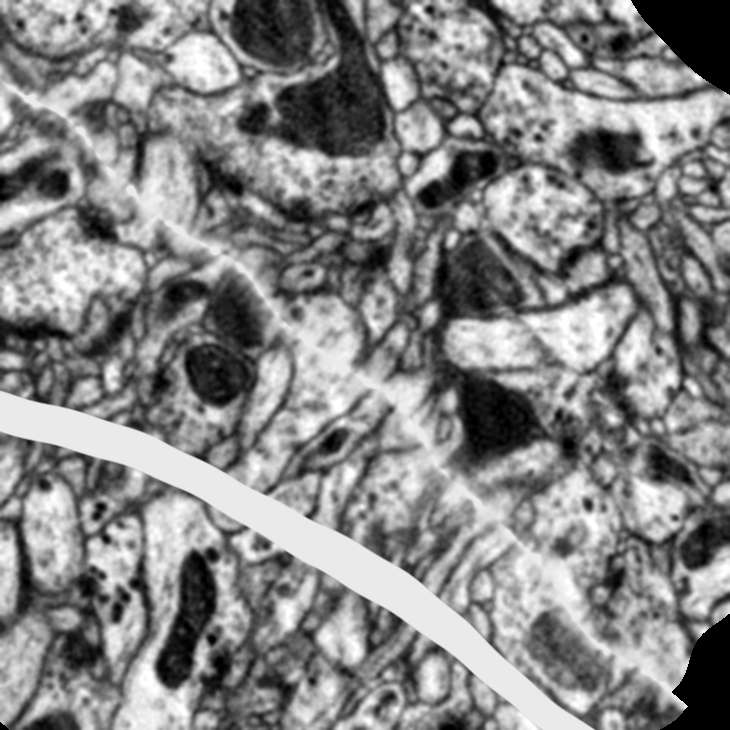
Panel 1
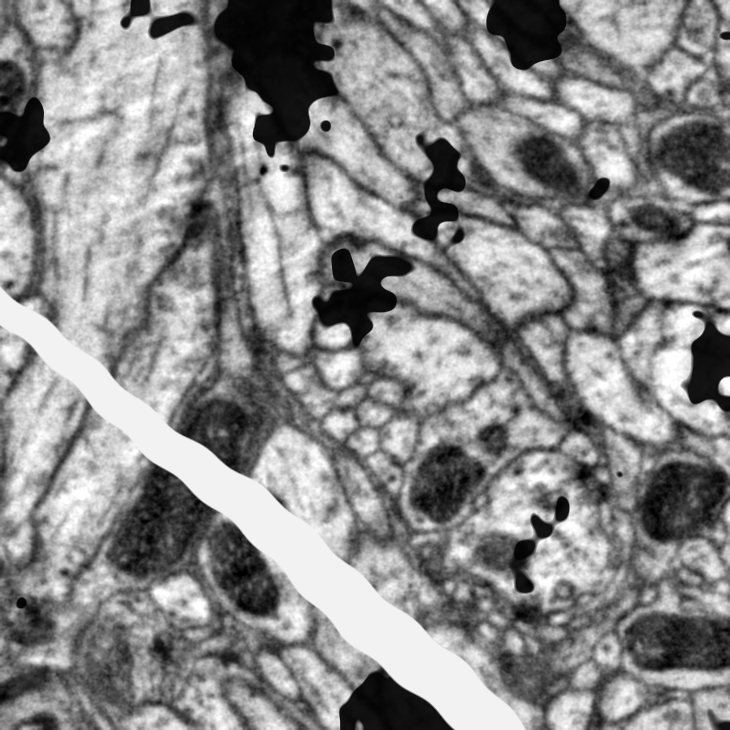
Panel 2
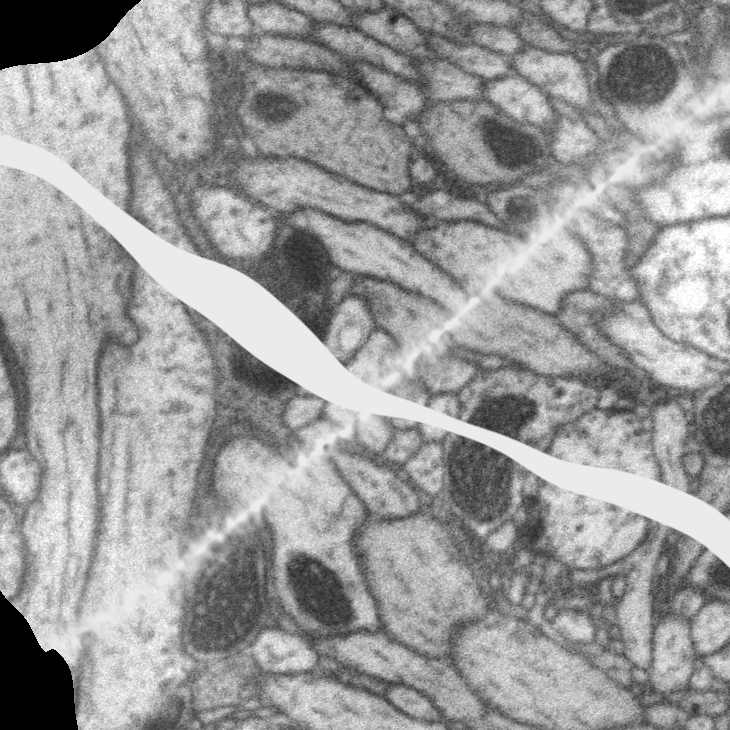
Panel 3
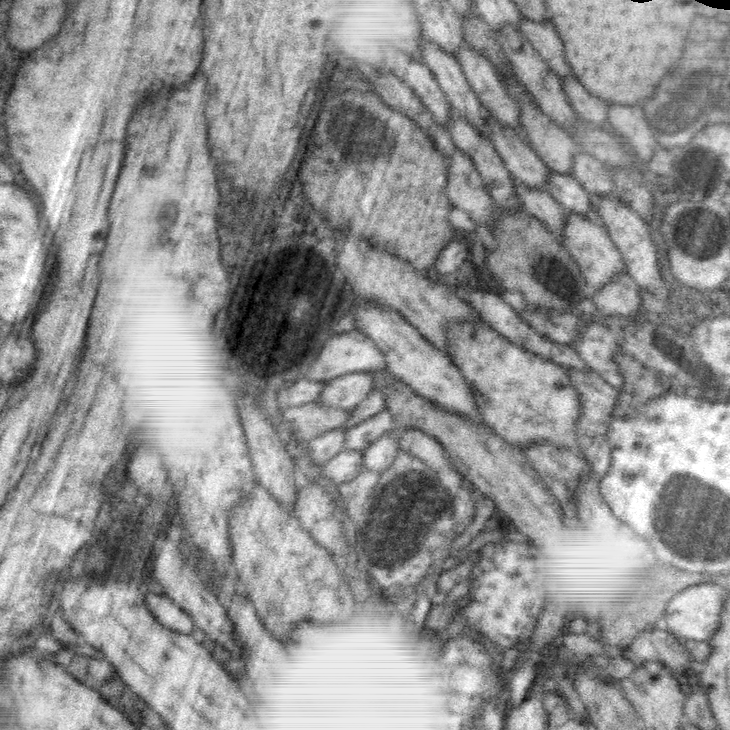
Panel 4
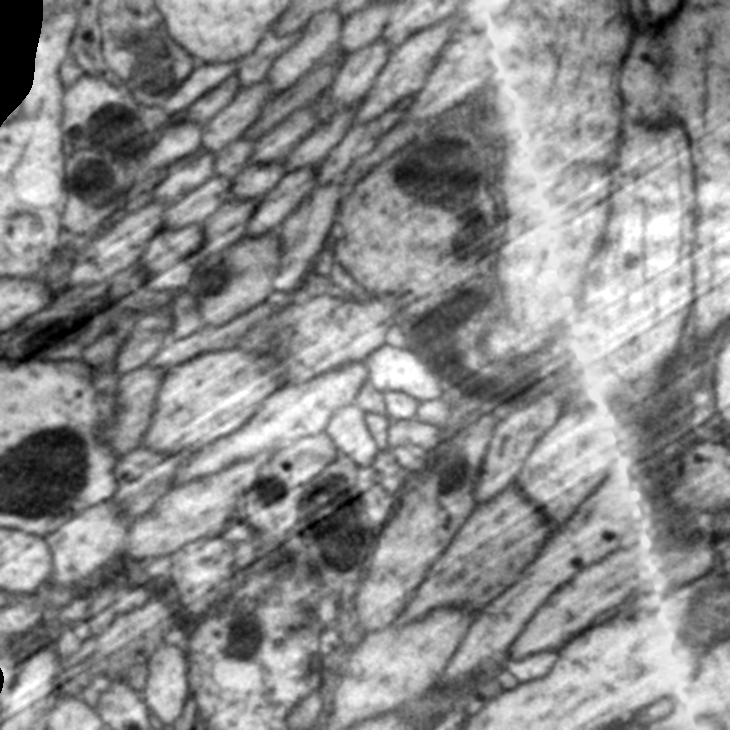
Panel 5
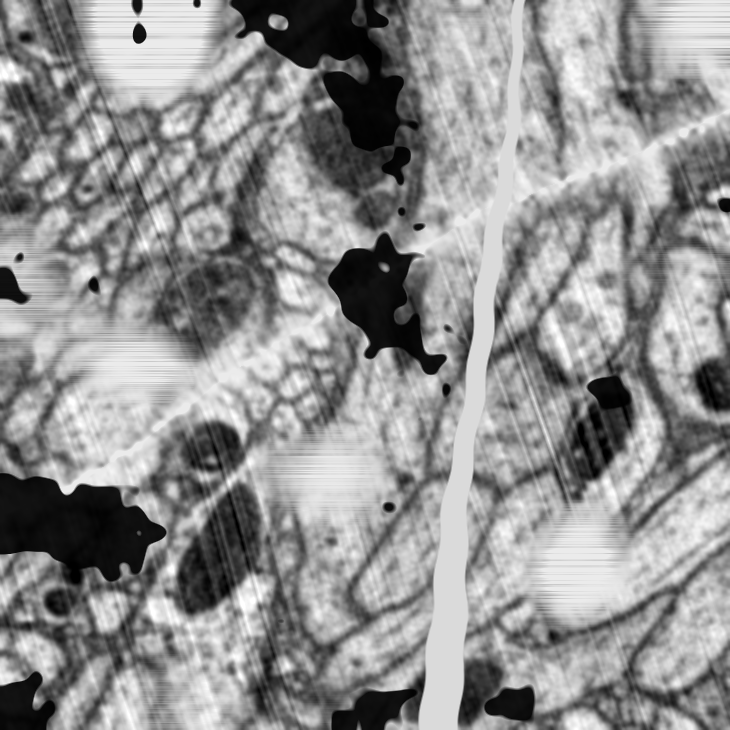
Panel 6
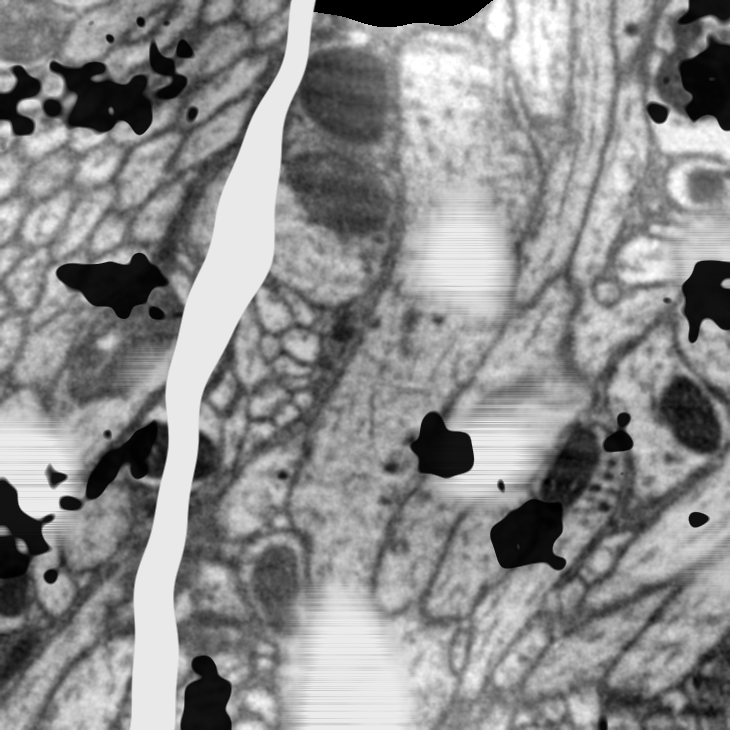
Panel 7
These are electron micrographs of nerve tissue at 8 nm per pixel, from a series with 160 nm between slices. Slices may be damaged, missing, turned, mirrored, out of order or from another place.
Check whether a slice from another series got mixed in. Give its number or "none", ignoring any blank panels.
1

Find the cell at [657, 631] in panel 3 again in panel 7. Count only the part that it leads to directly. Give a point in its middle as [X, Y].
[55, 591]

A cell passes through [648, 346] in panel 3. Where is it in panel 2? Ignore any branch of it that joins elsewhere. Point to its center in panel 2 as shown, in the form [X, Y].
[594, 361]

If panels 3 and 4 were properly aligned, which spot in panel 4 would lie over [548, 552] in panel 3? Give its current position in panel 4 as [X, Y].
[431, 625]

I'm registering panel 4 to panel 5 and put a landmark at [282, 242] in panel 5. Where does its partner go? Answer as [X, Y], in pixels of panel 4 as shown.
[508, 249]

